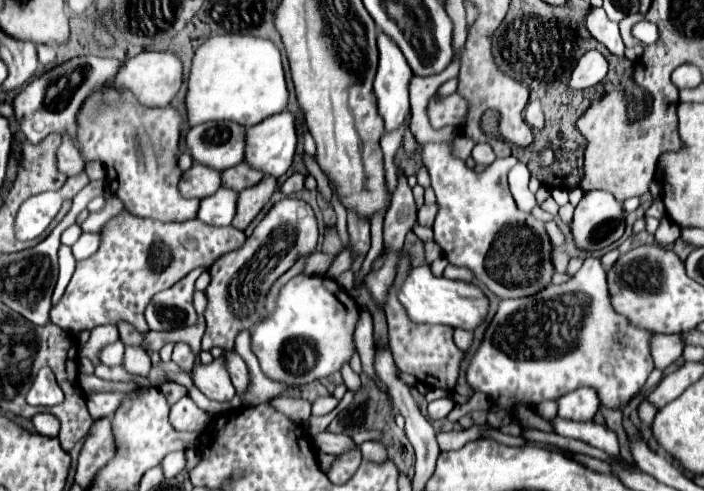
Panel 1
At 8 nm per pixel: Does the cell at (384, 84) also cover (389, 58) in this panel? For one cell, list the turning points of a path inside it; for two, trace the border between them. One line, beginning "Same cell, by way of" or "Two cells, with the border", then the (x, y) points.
Same cell, by way of (384, 72)

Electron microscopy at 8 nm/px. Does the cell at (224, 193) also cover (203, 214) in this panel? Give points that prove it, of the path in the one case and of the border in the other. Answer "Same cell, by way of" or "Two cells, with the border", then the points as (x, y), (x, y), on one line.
Same cell, by way of (218, 211)

